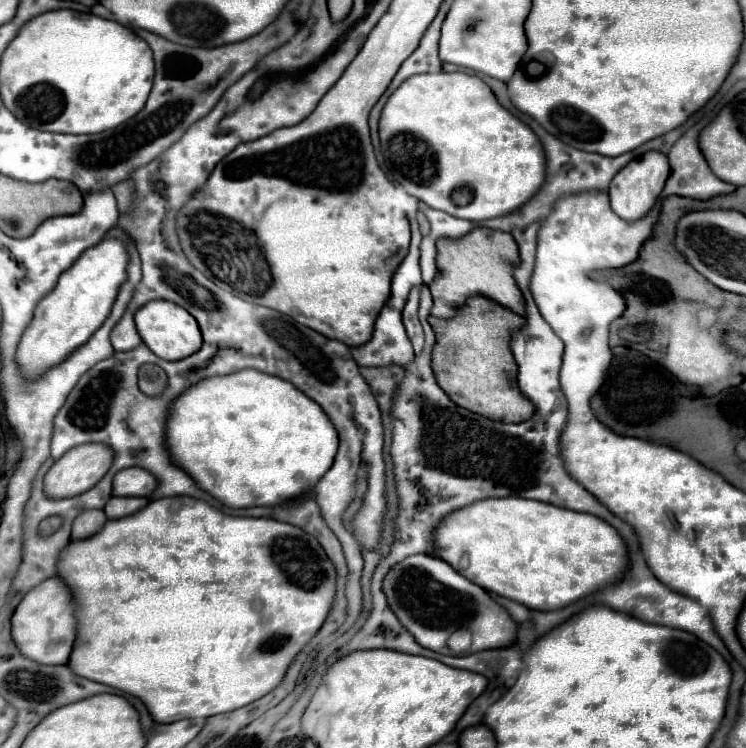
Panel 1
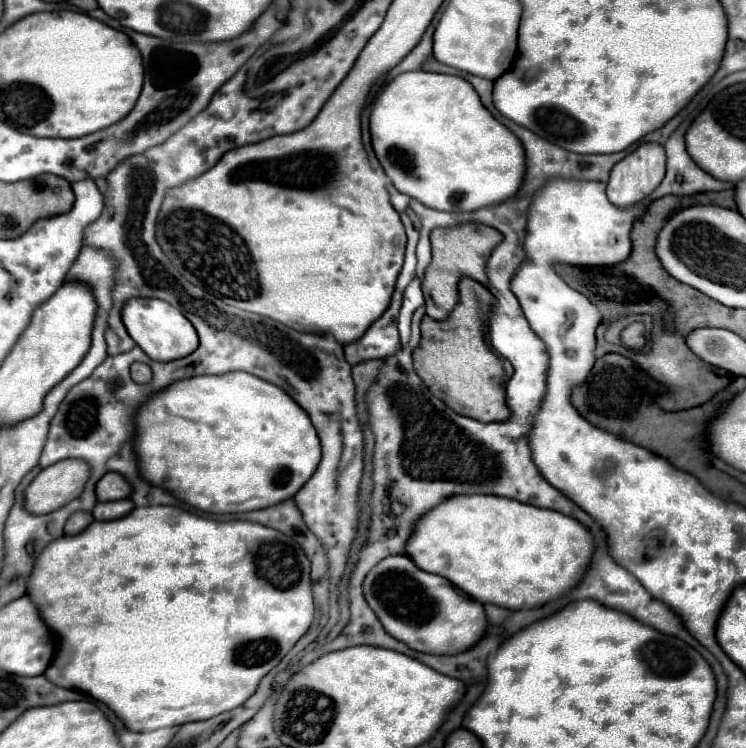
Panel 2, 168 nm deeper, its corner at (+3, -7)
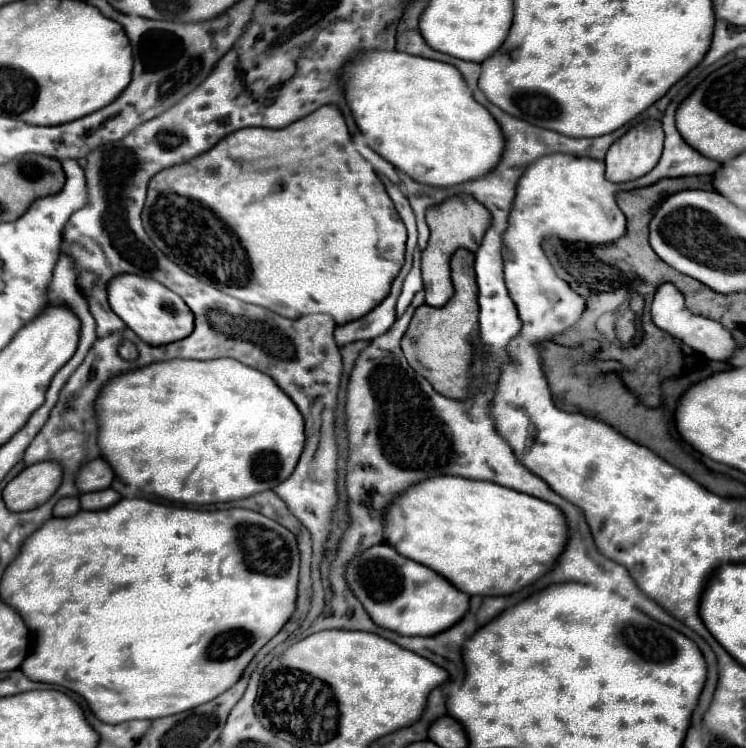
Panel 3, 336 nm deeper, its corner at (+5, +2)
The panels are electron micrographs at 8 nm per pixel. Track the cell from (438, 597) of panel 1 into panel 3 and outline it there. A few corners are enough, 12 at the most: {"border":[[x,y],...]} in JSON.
{"border":[[388,543],[352,559],[346,581],[376,625],[448,631],[470,595]]}

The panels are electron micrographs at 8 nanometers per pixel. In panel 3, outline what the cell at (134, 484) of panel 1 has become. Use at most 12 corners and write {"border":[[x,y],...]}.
{"border":[[94,459],[80,469],[76,485],[82,493],[108,489],[112,467]]}

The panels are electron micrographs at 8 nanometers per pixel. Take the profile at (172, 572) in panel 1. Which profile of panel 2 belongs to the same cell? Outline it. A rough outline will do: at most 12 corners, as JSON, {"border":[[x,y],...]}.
{"border":[[178,506],[36,556],[44,676],[132,732],[242,706],[308,558]]}

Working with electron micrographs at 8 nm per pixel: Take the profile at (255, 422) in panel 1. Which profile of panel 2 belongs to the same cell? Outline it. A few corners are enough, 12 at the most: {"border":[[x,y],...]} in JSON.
{"border":[[248,372],[152,394],[140,476],[212,514],[292,498],[308,414]]}

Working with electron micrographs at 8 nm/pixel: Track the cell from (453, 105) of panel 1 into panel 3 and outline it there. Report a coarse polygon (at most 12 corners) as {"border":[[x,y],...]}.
{"border":[[360,53],[368,147],[422,185],[480,179],[500,125],[454,65]]}

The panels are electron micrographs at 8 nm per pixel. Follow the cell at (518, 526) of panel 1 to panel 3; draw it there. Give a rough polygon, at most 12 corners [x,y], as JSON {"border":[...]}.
{"border":[[430,477],[386,543],[468,595],[510,595],[568,541],[552,503]]}

